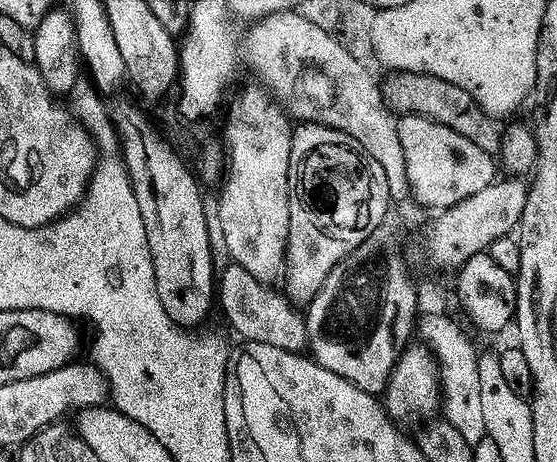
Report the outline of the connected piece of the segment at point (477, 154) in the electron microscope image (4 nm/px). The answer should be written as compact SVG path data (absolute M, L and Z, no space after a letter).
M405 114L397 121L396 127L402 152L406 155L406 180L412 190L412 198L421 207L433 206L433 211L442 211L448 206L458 204L458 200L466 200L466 196L474 196L474 192L482 192L482 188L486 188L497 177L498 166L493 155L478 148L478 144L466 140L466 136L462 136L442 122L423 118L421 114Z

